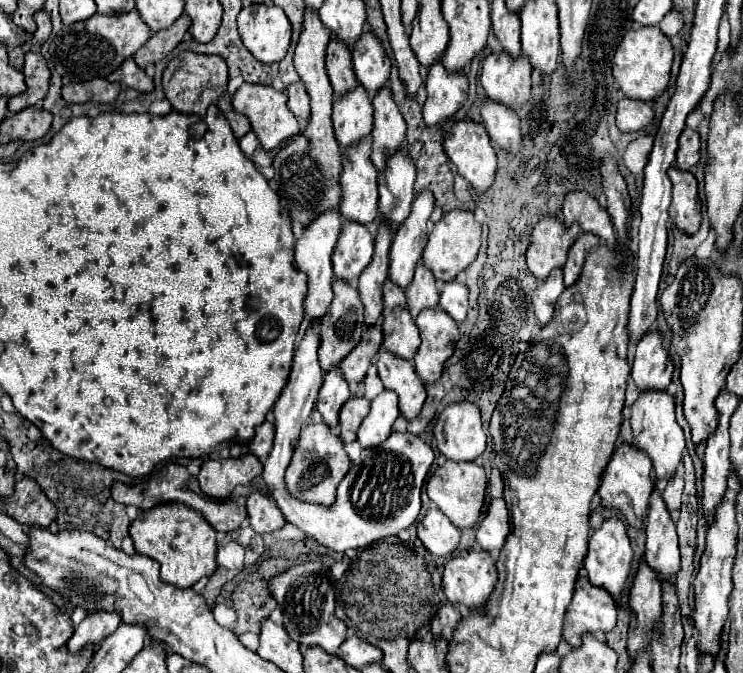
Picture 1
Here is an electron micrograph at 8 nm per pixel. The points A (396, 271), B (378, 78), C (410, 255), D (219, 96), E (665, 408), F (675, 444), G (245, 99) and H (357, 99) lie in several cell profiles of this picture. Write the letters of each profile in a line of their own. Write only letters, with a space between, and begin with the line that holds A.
A C
B
D
E F
G
H

